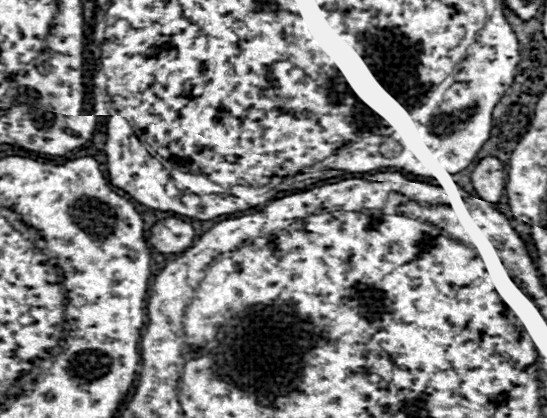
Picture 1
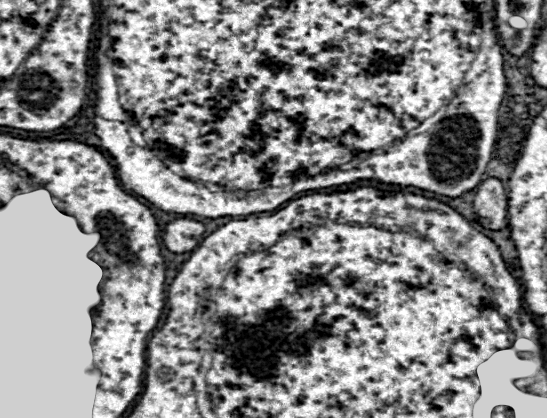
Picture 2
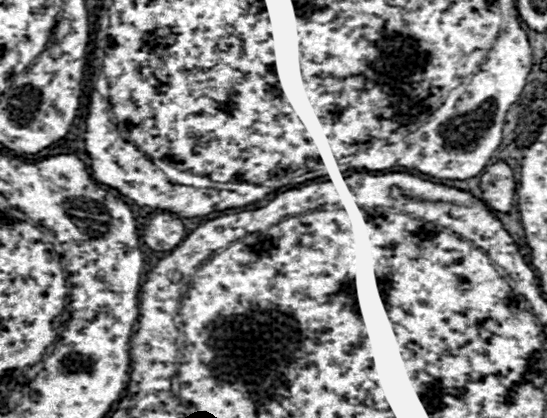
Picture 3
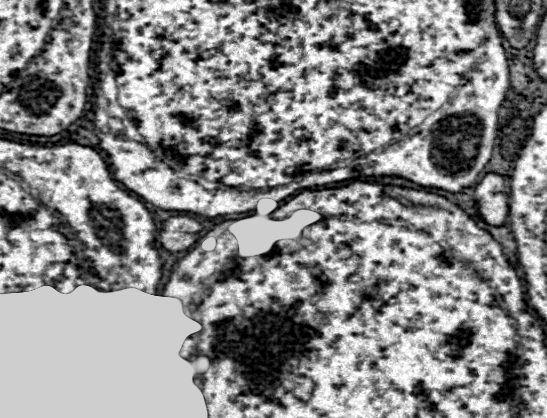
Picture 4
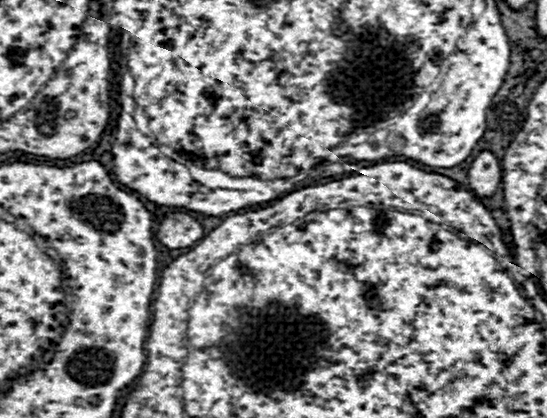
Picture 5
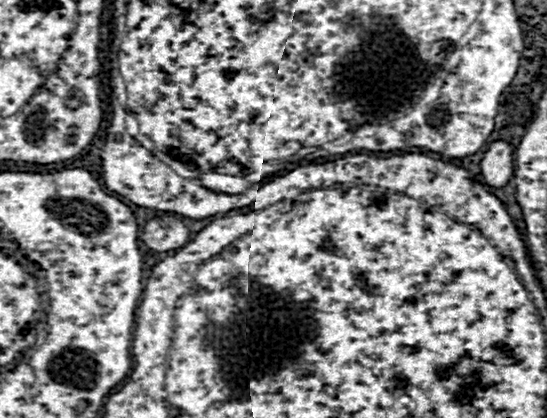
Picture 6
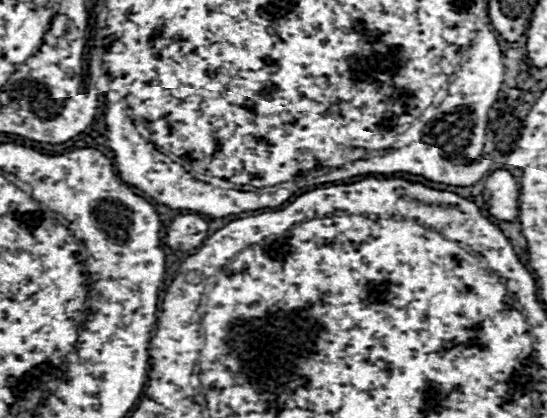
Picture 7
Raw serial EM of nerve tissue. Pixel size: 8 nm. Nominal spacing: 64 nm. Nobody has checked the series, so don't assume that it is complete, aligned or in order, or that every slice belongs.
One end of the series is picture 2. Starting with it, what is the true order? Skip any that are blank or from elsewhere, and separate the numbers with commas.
2, 4, 7, 3, 1, 5, 6

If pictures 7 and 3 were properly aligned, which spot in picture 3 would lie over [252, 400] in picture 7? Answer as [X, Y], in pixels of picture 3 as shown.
[237, 401]

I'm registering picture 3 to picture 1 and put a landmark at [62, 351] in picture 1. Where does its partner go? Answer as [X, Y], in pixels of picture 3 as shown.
[49, 348]

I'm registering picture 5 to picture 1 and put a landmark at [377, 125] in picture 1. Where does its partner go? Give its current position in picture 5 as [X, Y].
[383, 117]

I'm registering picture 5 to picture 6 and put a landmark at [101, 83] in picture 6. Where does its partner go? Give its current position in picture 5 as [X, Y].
[112, 78]

